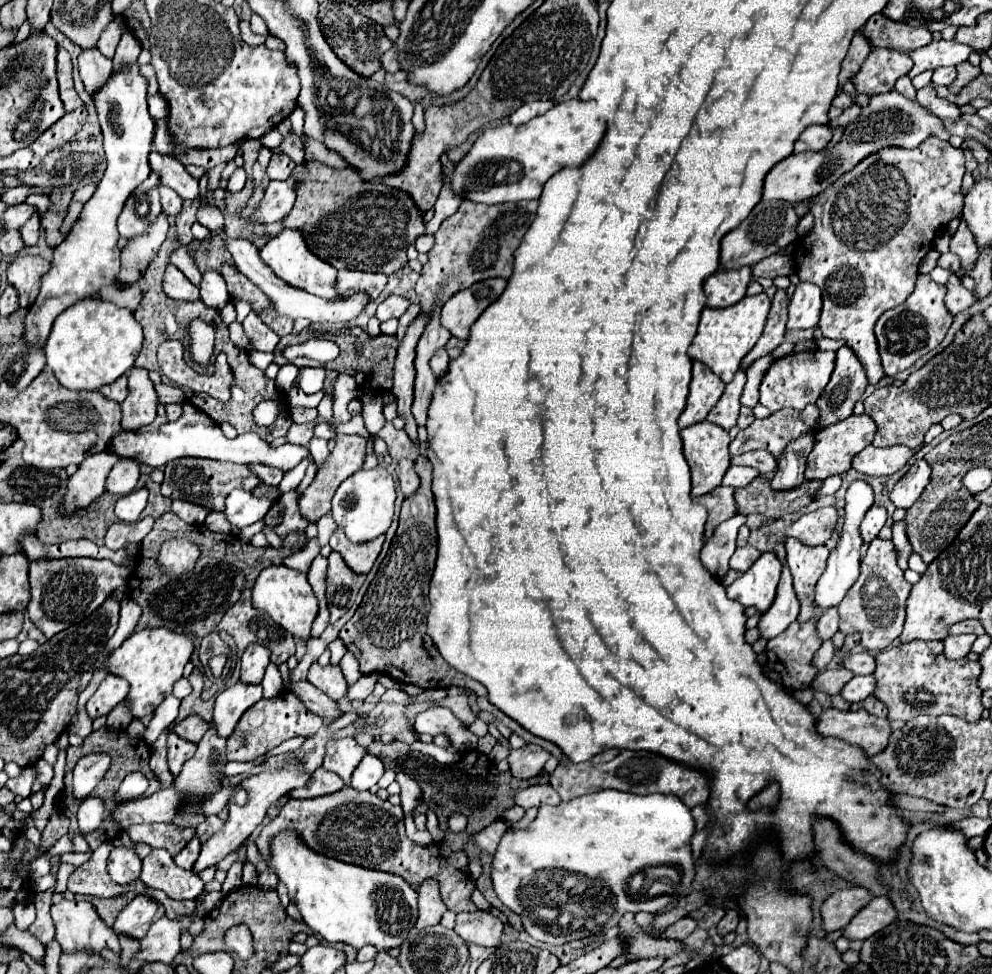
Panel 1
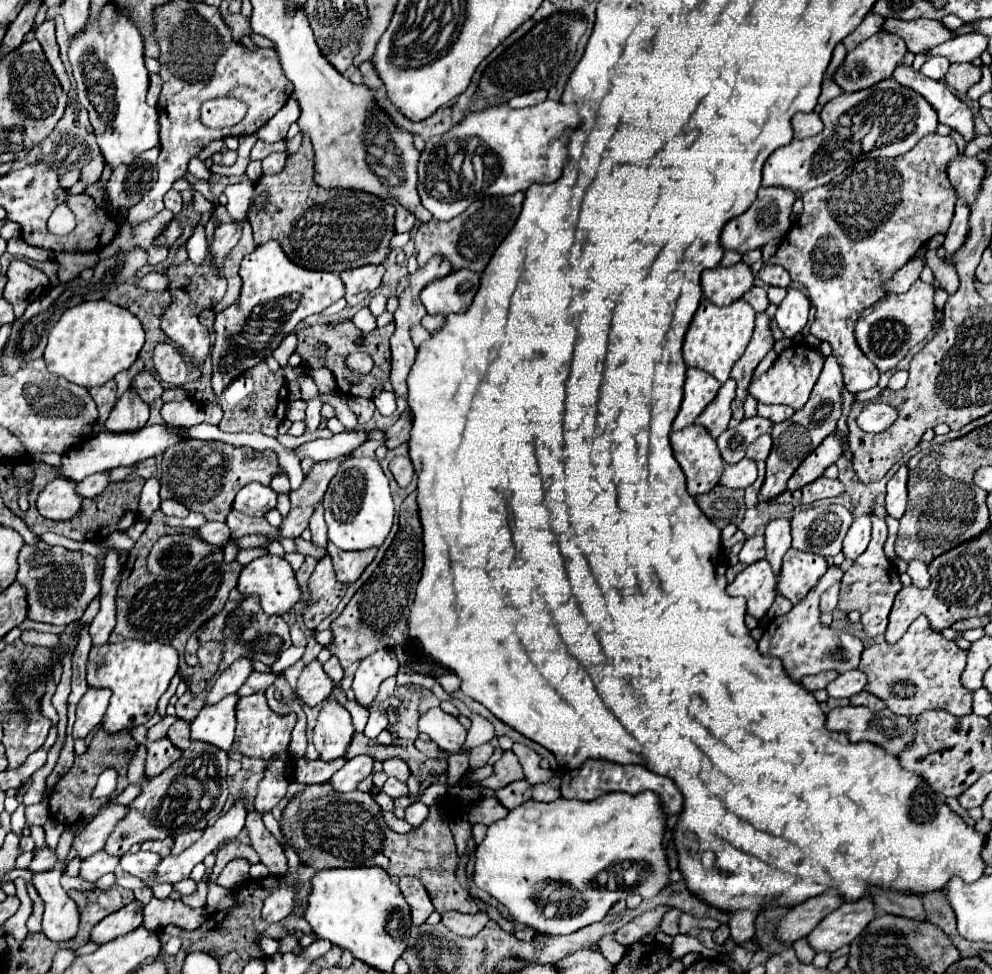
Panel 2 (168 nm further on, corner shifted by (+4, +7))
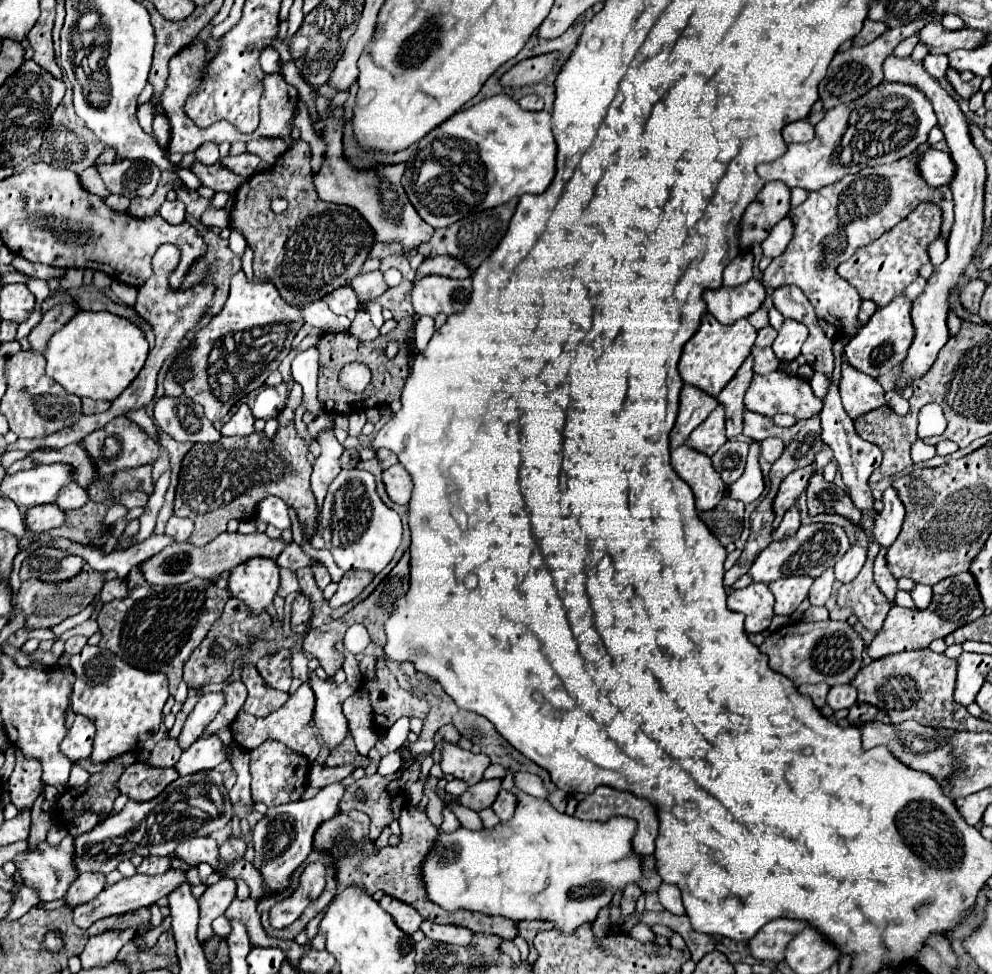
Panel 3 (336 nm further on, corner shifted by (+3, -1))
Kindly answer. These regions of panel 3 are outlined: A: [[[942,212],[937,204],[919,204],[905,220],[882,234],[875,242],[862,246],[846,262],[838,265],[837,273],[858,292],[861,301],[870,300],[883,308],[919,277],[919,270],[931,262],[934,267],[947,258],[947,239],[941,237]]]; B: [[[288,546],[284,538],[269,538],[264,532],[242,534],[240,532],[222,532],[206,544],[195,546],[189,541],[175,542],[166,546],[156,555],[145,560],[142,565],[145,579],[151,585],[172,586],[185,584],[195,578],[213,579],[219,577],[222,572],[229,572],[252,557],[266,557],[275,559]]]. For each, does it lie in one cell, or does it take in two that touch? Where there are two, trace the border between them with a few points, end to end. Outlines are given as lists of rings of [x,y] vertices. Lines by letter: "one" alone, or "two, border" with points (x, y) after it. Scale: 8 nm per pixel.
A: two, border (940, 235), (927, 247), (929, 261)
B: one

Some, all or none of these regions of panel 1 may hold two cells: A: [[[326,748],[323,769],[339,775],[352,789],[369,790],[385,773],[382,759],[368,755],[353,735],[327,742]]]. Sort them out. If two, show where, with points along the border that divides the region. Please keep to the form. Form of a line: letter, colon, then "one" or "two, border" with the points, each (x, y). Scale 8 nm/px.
A: two, border (366, 753), (354, 768), (350, 776), (350, 785)

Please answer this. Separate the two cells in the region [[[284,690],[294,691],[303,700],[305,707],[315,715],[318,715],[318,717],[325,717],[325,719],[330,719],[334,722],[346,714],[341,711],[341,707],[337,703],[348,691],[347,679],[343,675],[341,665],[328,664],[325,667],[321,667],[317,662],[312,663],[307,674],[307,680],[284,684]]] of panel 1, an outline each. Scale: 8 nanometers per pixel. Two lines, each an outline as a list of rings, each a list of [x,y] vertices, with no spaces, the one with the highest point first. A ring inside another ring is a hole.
[[[312,663],[307,674],[307,681],[315,685],[329,698],[339,701],[348,691],[348,683],[341,665],[326,665],[321,667],[319,663]]]
[[[307,680],[284,684],[284,690],[294,691],[303,700],[305,707],[318,717],[325,717],[325,719],[334,722],[346,714],[341,711],[337,701],[329,698],[326,693],[321,692],[320,689]]]

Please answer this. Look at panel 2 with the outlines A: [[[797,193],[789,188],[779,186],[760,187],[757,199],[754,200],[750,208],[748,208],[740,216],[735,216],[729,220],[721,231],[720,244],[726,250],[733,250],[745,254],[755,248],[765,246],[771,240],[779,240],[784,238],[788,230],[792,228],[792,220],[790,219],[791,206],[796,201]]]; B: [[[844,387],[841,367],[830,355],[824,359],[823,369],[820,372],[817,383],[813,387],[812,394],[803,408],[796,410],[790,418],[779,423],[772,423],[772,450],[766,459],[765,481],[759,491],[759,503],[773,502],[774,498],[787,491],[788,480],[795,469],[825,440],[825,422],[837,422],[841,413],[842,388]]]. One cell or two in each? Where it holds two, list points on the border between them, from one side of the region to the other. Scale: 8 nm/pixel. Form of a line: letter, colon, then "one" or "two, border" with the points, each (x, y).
A: one
B: one

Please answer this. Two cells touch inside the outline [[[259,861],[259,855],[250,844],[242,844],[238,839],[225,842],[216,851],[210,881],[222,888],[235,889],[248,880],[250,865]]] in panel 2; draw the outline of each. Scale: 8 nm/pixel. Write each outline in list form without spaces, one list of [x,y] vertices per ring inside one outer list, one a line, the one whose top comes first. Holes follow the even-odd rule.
[[[238,839],[225,842],[223,846],[216,851],[216,860],[212,866],[212,874],[210,874],[211,883],[216,883],[216,877],[223,871],[229,862],[236,858],[243,858],[248,860],[249,865],[259,863],[260,858],[255,849],[249,844],[242,844]]]
[[[236,858],[229,862],[223,871],[216,877],[218,886],[226,889],[235,889],[240,884],[246,882],[249,878],[250,865],[248,860]]]

